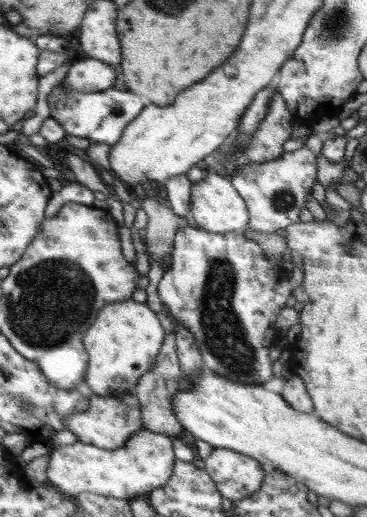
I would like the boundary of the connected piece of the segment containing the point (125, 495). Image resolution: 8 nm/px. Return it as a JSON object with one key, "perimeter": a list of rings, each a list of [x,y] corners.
{"perimeter":[[[144,429],[136,432],[126,445],[116,450],[103,450],[81,442],[53,447],[47,476],[61,491],[74,497],[88,491],[120,499],[144,498],[170,481],[176,460],[172,441],[166,435]]]}

